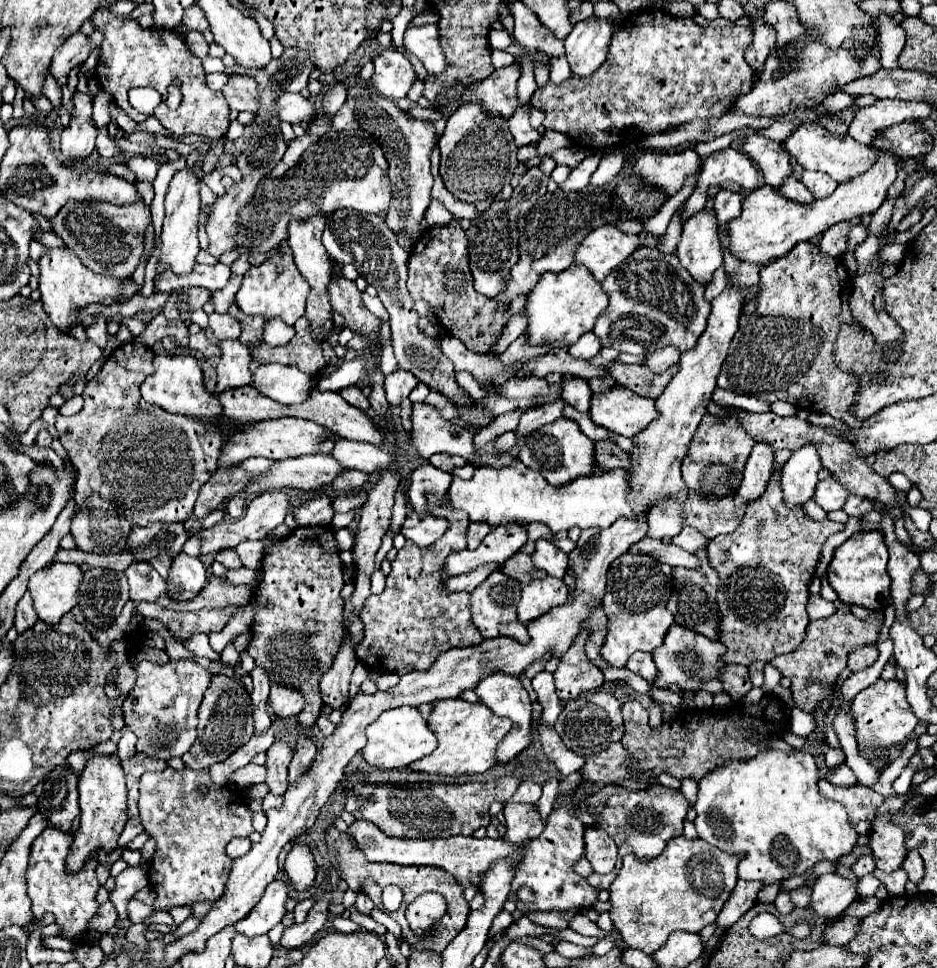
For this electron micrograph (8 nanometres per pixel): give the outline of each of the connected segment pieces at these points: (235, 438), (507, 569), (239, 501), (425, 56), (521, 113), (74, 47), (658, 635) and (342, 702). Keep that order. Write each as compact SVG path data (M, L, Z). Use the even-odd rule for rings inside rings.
M280 417L274 421L260 421L258 425L250 425L244 433L230 433L230 441L226 441L226 447L220 453L218 467L232 467L240 465L248 457L266 457L266 459L288 459L288 457L300 457L300 455L314 455L314 453L330 453L334 443L334 433L328 433L328 429L320 427L314 421L298 419L298 417ZM326 435L328 439L324 443L318 443L318 437Z
M518 551L516 555L512 555L506 563L504 563L504 575L516 579L518 583L530 583L532 579L542 579L546 577L546 573L542 569L536 569L534 563L530 561L530 555Z
M234 495L234 497L228 501L226 509L228 509L228 515L230 515L232 519L240 519L240 517L244 515L244 509L246 509L246 499L244 499L242 495Z
M408 25L404 47L414 53L430 75L438 75L446 67L446 57L438 41L438 25Z
M532 107L516 109L516 113L508 119L508 131L512 133L514 143L518 147L536 143L540 139L540 133L536 129L532 129L532 125L530 125L530 111L532 111Z
M80 31L68 37L54 51L54 59L50 63L50 75L58 81L58 87L66 85L72 67L76 67L78 63L84 63L88 59L88 53L90 53L90 39Z
M624 553L610 565L608 589L602 599L602 607L608 617L606 645L602 647L602 659L612 667L626 667L626 661L636 651L652 653L662 645L668 627L674 623L666 603L672 593L672 567L660 563L650 555Z
M346 635L332 667L328 673L322 675L320 681L320 693L324 699L324 707L330 709L348 709L348 685L350 685L350 675L356 665L356 655L354 647L350 641L350 635Z

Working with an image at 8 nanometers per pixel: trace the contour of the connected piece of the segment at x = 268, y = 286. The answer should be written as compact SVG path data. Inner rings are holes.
M284 243L280 249L284 249L284 255L274 255L260 267L250 267L250 271L246 271L242 287L236 293L236 305L246 315L262 315L264 319L280 317L284 323L294 325L304 315L310 287L306 285L306 279L298 273L288 245ZM278 265L282 267L282 273L276 273Z

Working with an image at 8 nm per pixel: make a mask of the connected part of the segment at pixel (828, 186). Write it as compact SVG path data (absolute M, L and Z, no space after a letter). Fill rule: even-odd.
M804 171L802 175L802 183L810 189L810 193L816 197L816 199L824 199L828 197L830 193L834 193L834 189L838 187L838 183L830 177L826 177L826 173L814 173L814 171Z

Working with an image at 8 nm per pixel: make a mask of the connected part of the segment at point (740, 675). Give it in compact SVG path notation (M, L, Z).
M725 664L718 671L718 681L722 689L736 701L728 711L712 711L712 709L684 709L672 719L672 723L662 723L658 729L650 727L648 711L638 701L626 701L622 705L624 715L624 737L622 745L626 745L626 753L650 773L650 777L658 777L660 773L670 773L676 779L694 779L700 781L710 769L724 765L726 761L746 761L756 757L758 753L770 749L768 739L782 737L786 733L786 705L777 697L762 697L760 703L742 703L742 698L751 688L748 668L738 664Z

